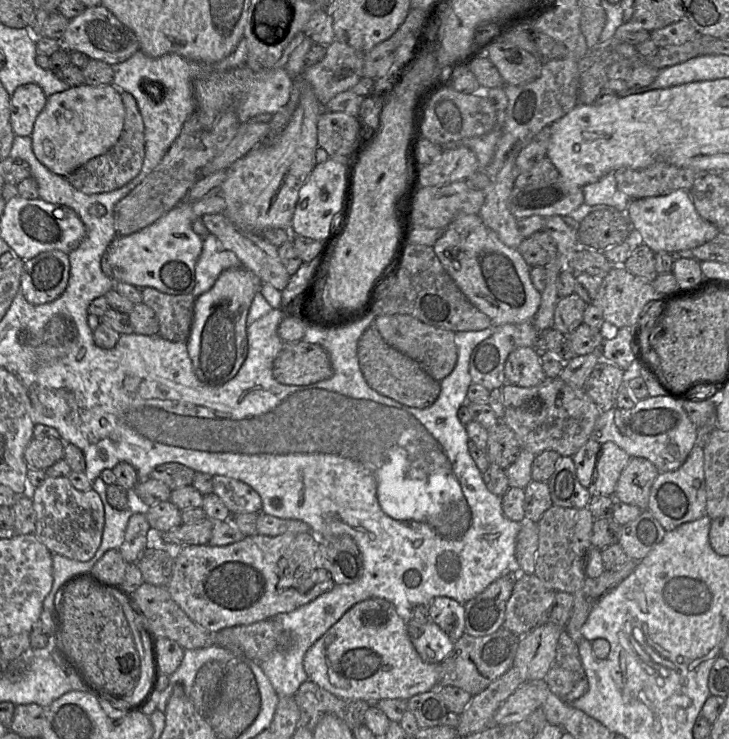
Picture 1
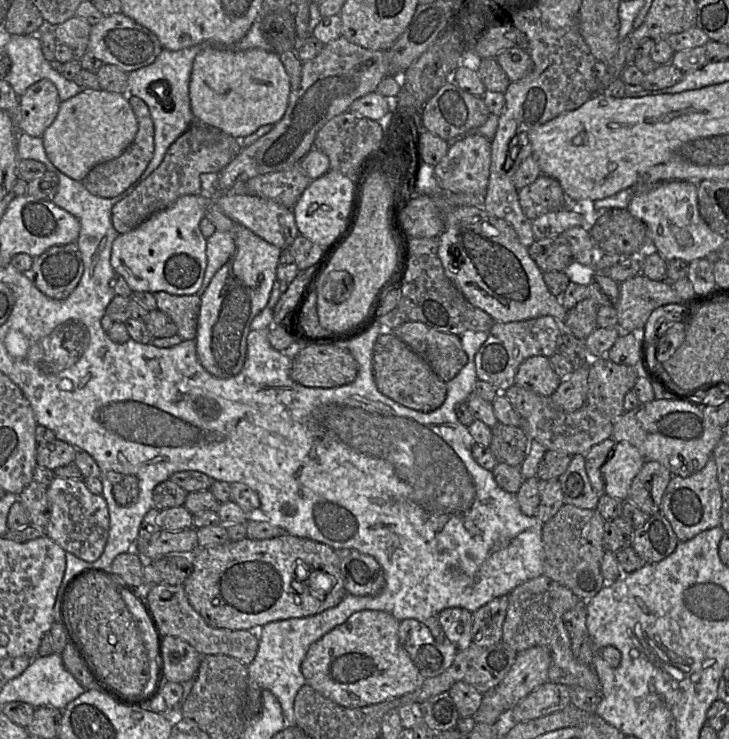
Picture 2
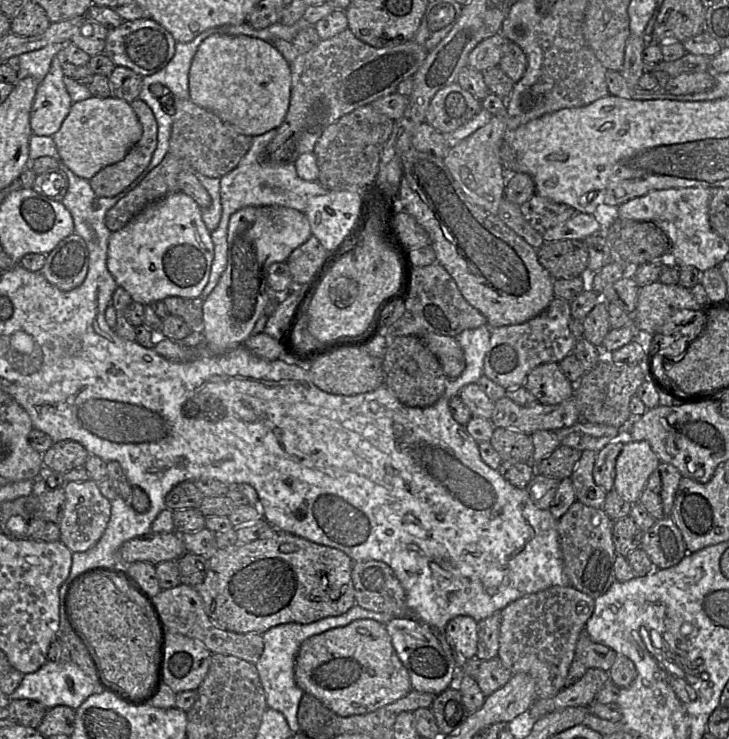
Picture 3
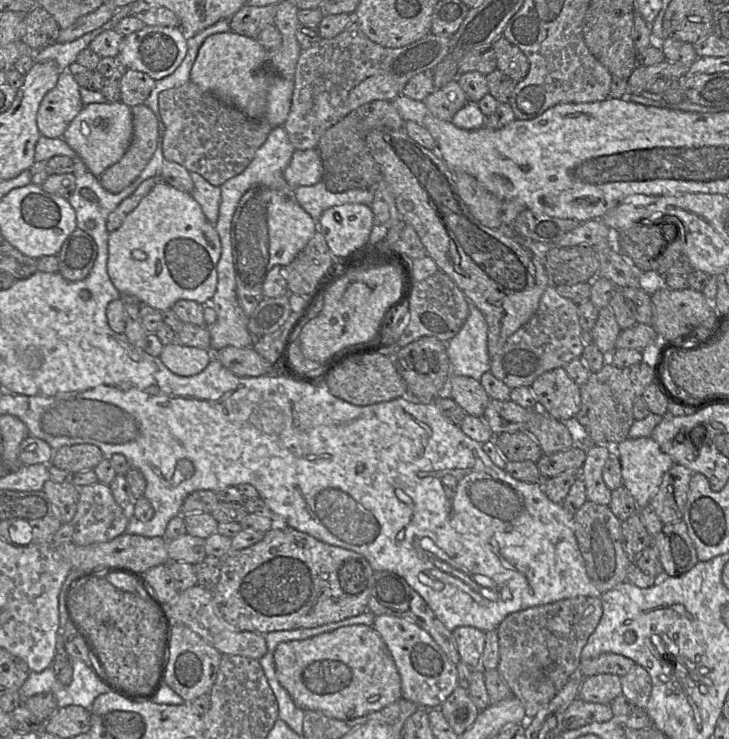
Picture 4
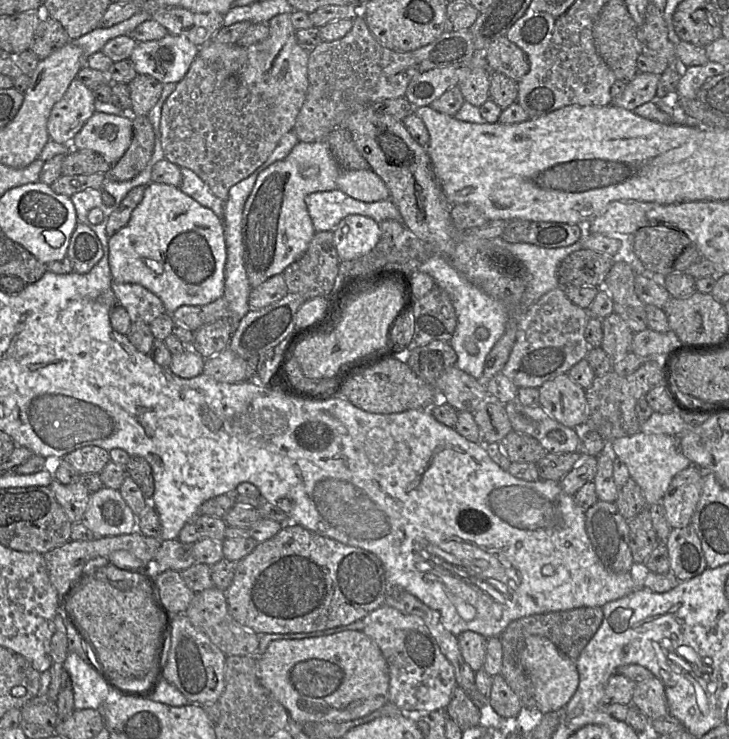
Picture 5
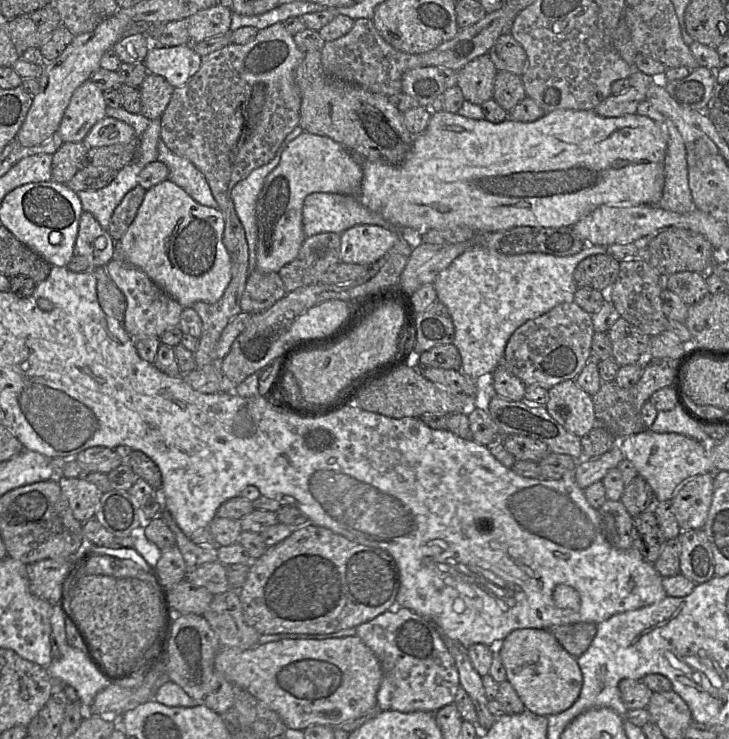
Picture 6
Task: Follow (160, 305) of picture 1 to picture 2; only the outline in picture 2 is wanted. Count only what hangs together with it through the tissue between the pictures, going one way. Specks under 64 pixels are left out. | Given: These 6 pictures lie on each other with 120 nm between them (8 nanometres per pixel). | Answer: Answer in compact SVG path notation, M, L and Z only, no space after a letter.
M156 292L157 309L167 314L177 326L177 335L184 340L195 340L201 297Z

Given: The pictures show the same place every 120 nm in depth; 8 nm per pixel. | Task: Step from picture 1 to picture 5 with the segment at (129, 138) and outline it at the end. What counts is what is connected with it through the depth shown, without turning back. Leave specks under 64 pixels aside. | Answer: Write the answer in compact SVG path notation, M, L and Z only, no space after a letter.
M133 116L132 142L122 158L112 165L107 177L119 182L135 178L152 157L155 146L153 126L147 116Z

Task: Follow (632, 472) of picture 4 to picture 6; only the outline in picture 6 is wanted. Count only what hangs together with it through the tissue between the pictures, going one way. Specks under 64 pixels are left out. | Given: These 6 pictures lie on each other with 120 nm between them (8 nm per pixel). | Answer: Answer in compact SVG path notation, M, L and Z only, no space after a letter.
M649 428L618 439L624 458L635 466L638 474L651 486L658 502L670 500L679 486L699 474L713 474L713 464L704 445L691 437L678 433L657 433Z

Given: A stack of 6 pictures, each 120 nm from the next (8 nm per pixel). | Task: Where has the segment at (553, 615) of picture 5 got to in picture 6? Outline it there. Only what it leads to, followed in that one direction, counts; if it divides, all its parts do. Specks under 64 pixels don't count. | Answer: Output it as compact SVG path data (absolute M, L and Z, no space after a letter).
M577 622L567 625L552 626L547 629L572 656L579 657L590 646L596 632L594 622Z

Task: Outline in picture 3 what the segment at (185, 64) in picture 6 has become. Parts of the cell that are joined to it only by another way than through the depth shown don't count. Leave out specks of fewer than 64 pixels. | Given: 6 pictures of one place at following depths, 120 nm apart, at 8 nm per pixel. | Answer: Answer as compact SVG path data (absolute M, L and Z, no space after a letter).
M150 18L124 21L120 26L109 29L103 53L116 66L131 69L142 77L163 69L175 53L176 40L172 34Z

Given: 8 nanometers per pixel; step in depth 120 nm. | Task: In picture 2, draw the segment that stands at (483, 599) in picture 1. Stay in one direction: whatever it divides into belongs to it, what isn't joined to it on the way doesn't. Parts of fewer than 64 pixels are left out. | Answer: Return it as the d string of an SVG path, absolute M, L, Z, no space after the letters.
M508 595L499 596L472 613L472 643L487 647L502 641Z

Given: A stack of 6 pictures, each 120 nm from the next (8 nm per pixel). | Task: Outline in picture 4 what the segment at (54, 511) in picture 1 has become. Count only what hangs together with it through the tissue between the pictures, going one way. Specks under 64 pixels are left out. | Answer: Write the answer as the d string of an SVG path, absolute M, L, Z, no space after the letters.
M100 482L77 486L79 500L75 515L70 522L74 528L72 542L77 545L107 542L125 533L128 518L125 510L116 502L109 485Z

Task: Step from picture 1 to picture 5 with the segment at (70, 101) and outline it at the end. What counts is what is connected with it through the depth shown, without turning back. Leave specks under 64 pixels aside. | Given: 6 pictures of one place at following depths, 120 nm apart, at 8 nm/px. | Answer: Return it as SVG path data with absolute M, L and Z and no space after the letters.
M96 111L75 135L71 143L67 145L70 145L72 150L90 150L96 152L102 155L108 163L114 165L125 154L132 142L132 138L132 118Z

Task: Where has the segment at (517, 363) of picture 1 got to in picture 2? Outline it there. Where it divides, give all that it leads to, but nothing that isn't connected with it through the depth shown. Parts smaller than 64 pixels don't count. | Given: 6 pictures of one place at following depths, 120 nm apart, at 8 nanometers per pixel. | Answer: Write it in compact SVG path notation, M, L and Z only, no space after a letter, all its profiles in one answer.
M532 356L521 363L514 382L529 391L551 397L561 378L554 371L548 357Z

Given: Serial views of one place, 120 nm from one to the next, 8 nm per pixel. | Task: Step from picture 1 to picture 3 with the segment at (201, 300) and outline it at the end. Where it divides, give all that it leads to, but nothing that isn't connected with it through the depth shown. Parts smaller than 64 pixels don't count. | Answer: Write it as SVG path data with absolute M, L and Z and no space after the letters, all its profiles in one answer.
M247 206L236 211L228 227L228 262L218 284L203 302L205 344L215 355L225 354L244 344L253 335L258 319L265 314L273 292L268 286L269 267L275 262L286 262L290 254L312 235L306 215L283 206Z

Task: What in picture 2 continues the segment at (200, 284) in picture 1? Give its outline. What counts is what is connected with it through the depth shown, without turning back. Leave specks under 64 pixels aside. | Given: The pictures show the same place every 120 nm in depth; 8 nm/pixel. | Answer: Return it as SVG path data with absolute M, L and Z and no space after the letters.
M216 230L206 239L207 266L203 283L196 293L201 297L209 286L217 271L230 259L235 252L234 239L228 231Z

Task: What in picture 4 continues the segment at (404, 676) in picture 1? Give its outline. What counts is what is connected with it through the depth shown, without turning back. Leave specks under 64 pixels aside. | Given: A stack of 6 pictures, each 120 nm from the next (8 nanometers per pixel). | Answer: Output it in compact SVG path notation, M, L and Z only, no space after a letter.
M351 625L303 640L281 642L274 651L276 677L294 703L339 720L379 711L402 698L401 677L385 642L372 626Z

